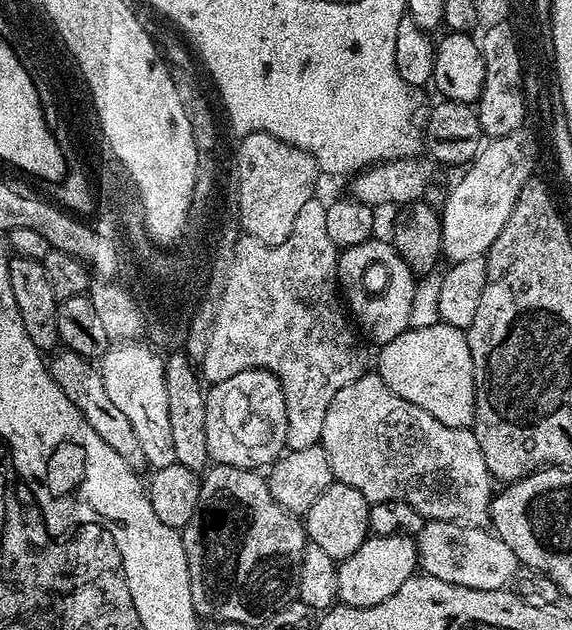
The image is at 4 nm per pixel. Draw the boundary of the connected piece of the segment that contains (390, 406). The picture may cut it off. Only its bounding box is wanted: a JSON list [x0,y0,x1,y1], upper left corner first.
[320,371,492,529]

